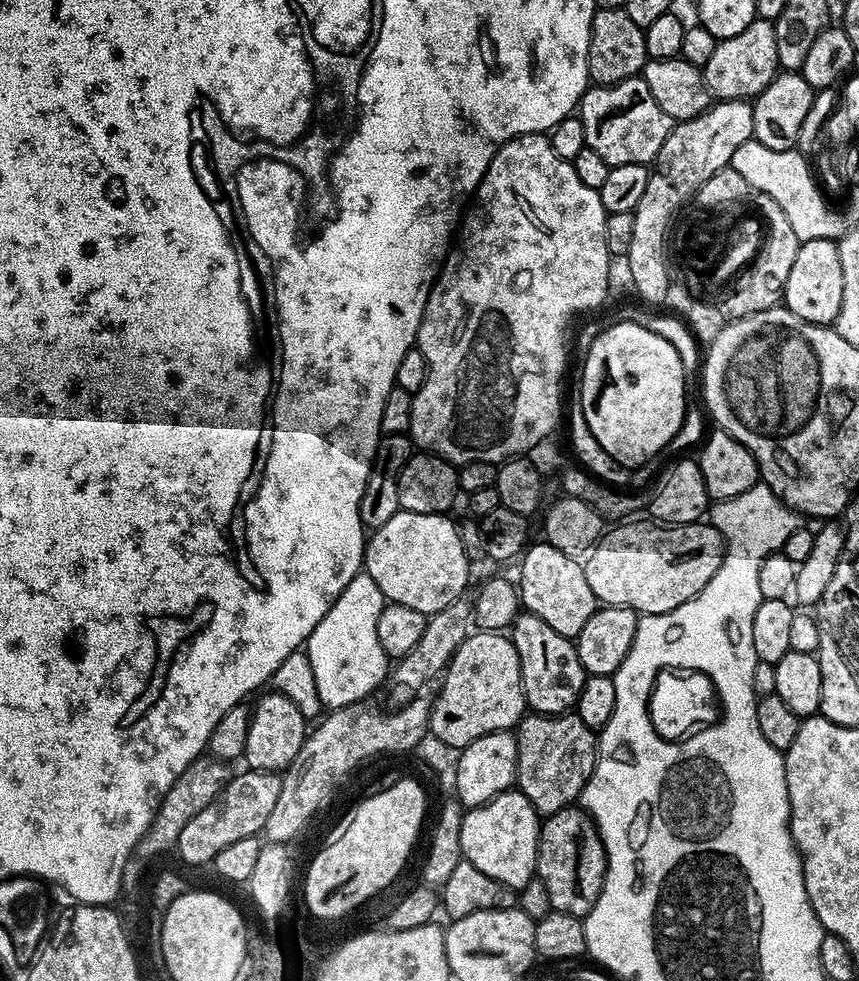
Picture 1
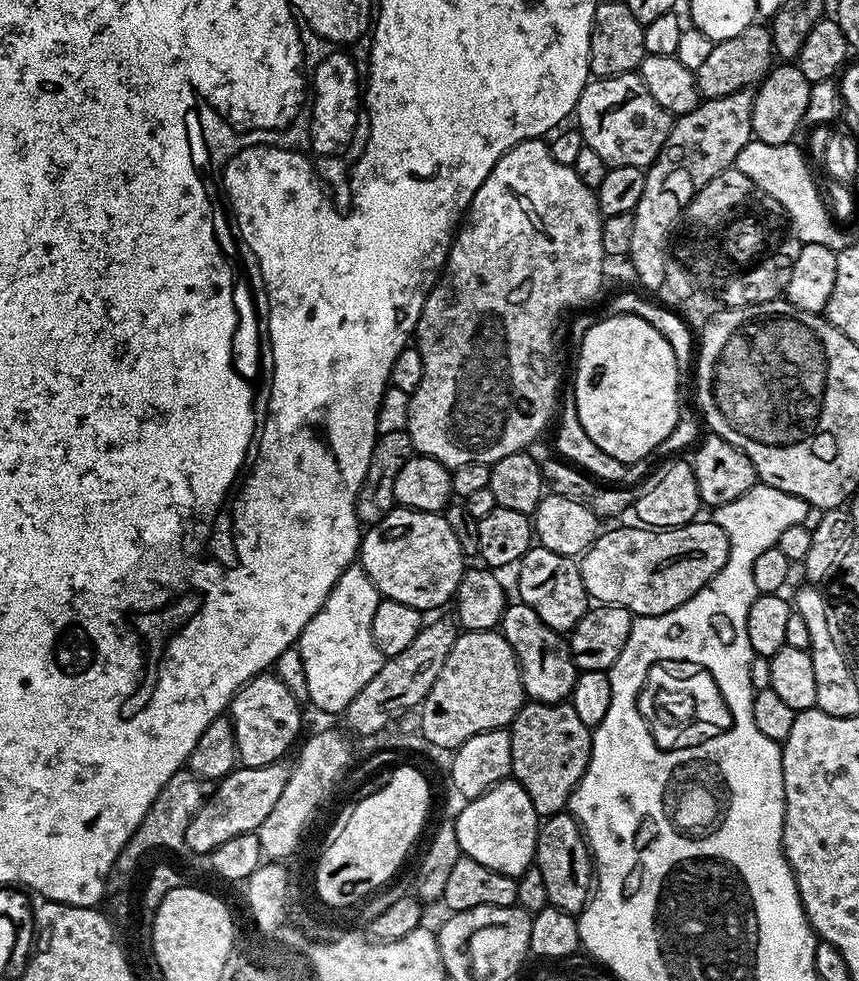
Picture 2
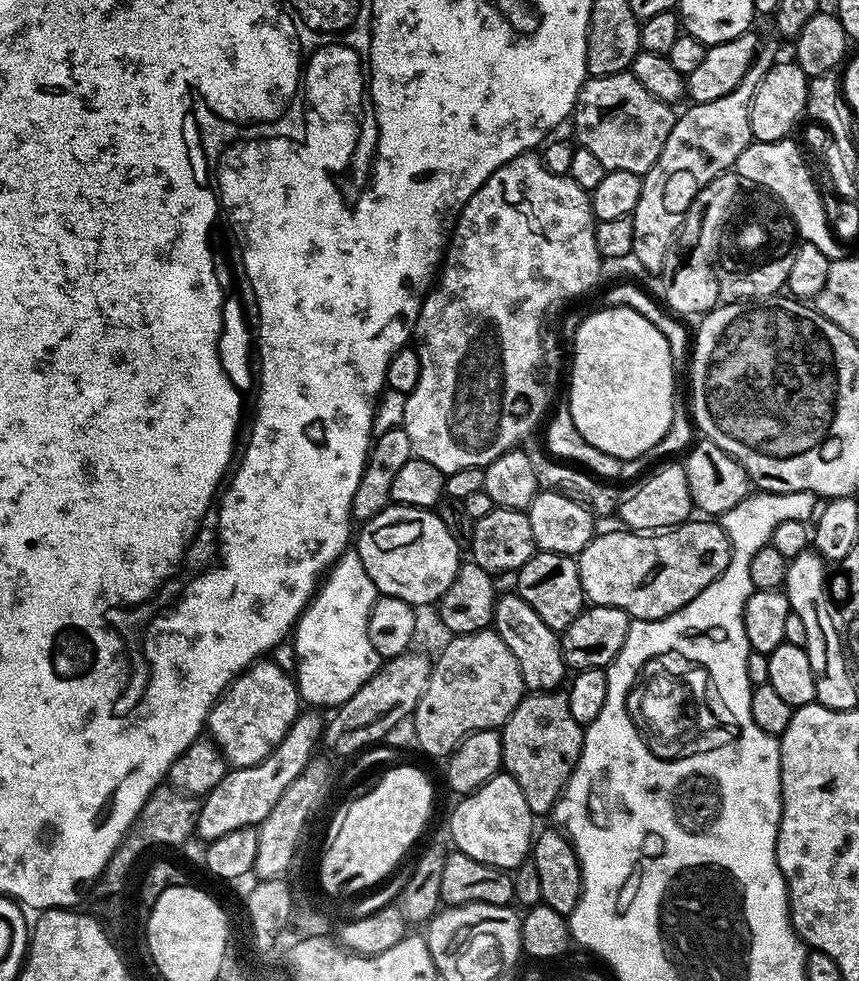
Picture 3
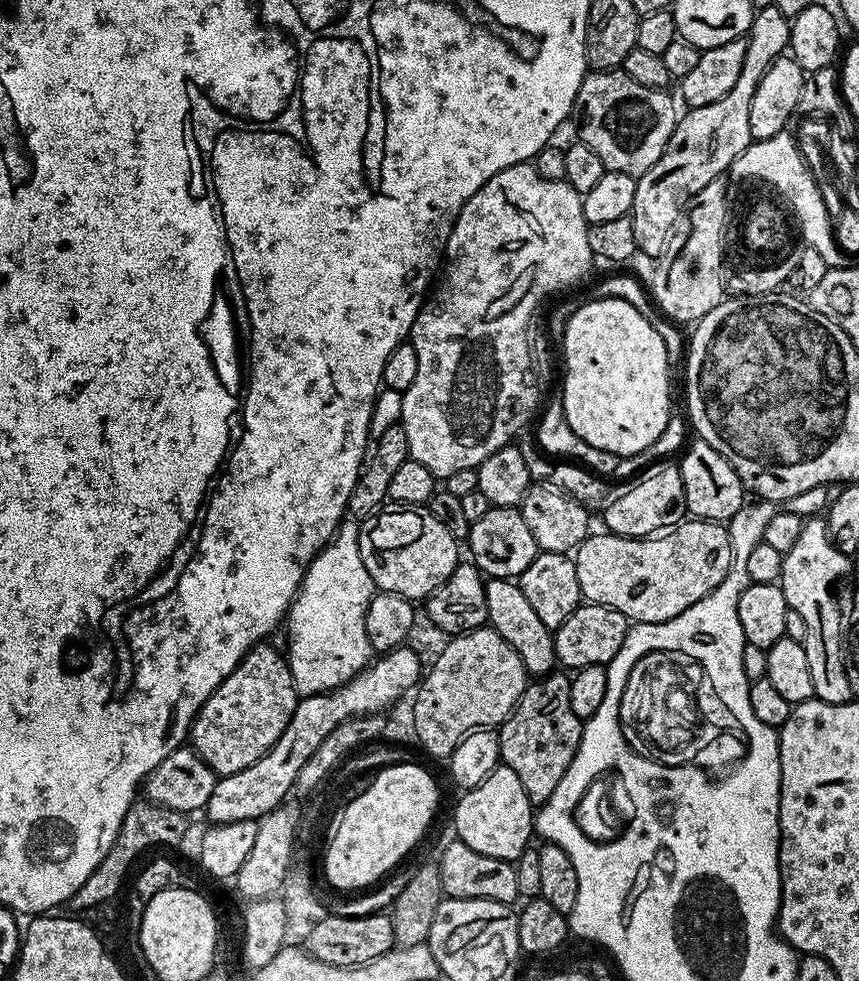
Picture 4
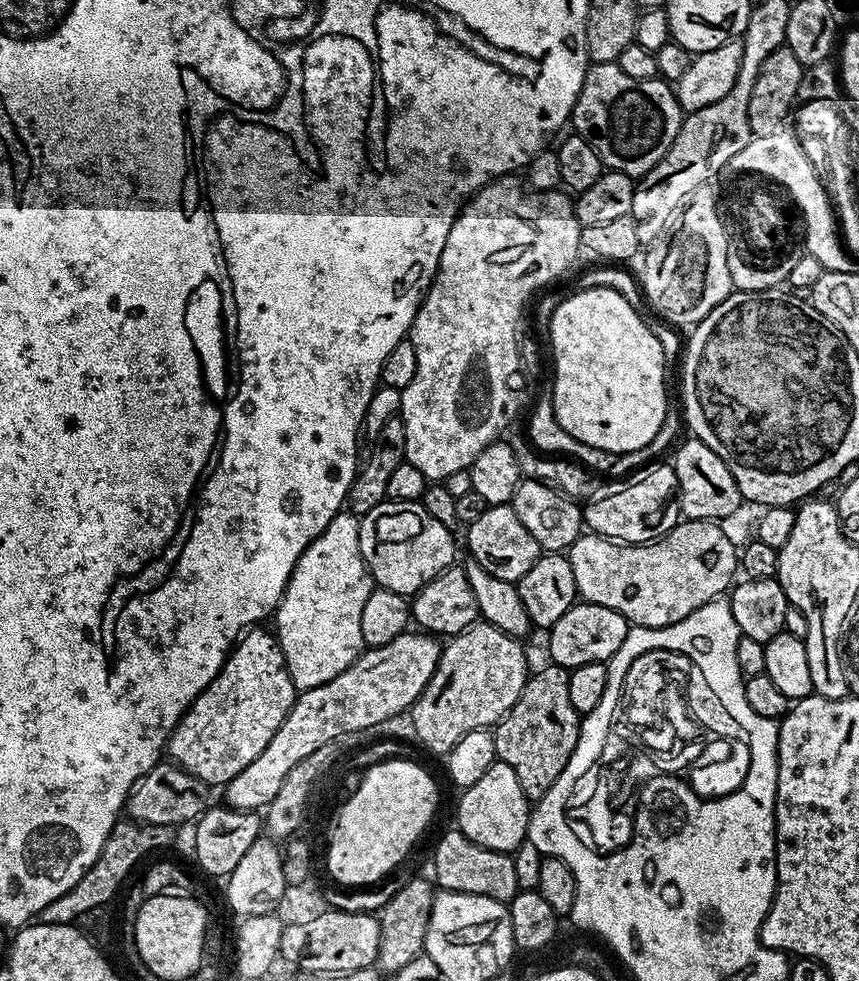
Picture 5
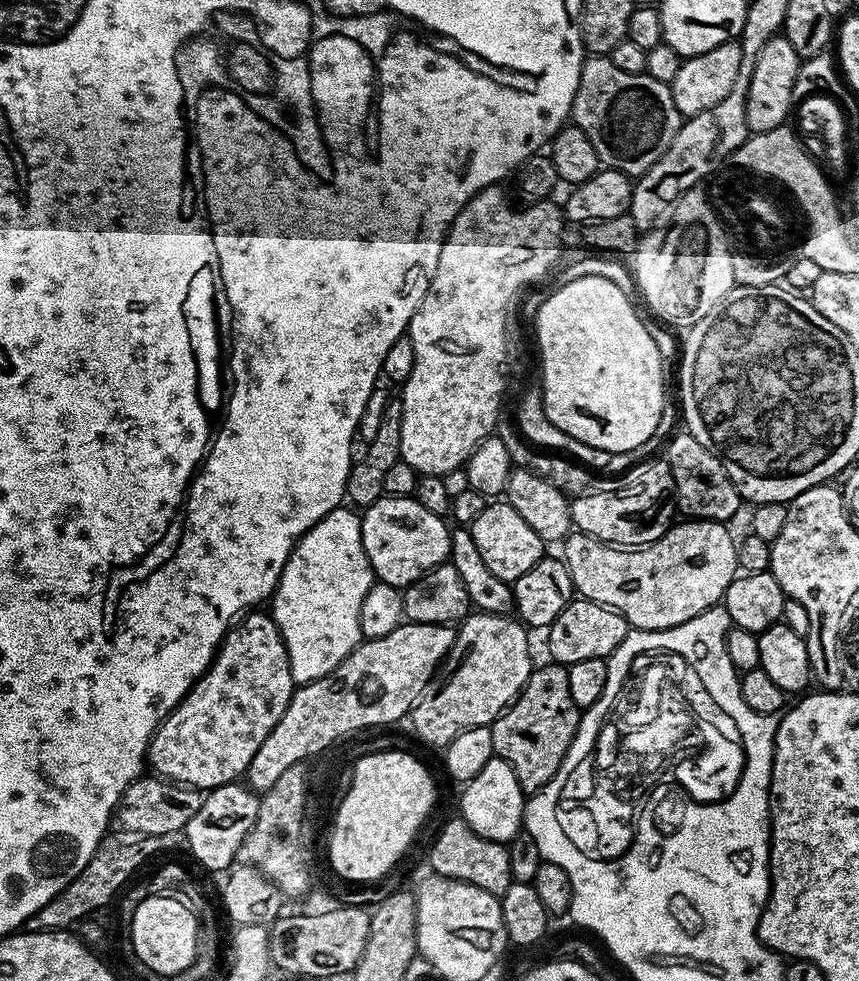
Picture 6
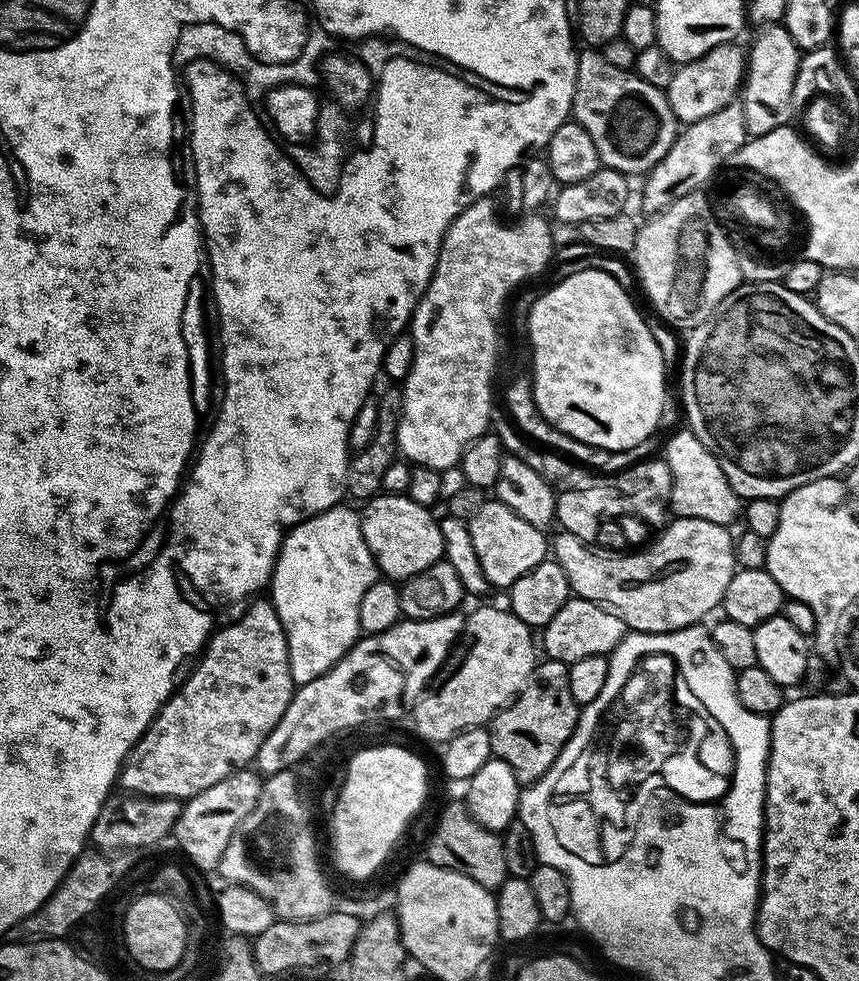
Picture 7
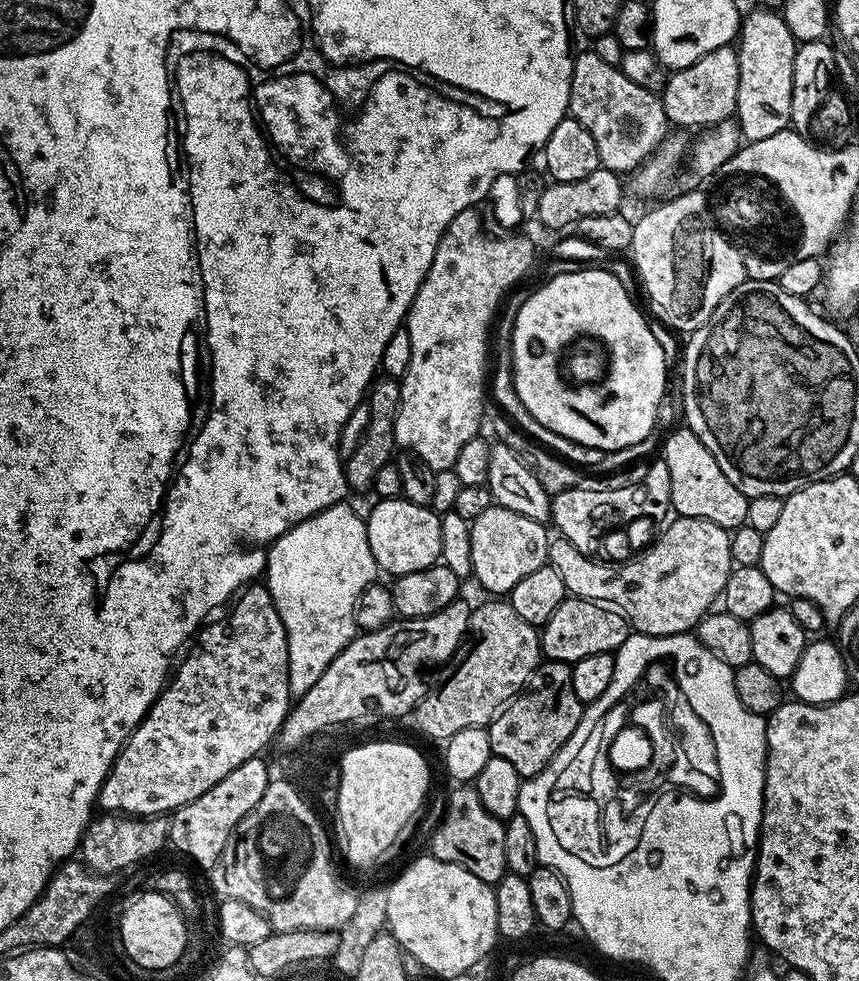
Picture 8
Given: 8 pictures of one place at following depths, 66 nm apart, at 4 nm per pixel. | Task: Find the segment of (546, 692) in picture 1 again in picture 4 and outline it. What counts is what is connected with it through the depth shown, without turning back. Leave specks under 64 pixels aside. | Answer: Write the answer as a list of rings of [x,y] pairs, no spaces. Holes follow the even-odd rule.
[[[489,579],[486,583],[486,610],[488,624],[498,634],[502,634],[502,638],[506,638],[510,646],[514,646],[518,658],[522,658],[522,666],[529,677],[547,676],[557,667],[553,629],[547,628],[539,620],[538,614],[534,614],[534,609],[530,607],[526,594],[522,594],[519,583],[512,580]]]

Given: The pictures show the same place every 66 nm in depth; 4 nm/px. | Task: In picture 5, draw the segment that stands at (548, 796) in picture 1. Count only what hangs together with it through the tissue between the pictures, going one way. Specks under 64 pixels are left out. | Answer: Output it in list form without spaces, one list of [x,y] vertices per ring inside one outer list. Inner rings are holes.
[[[551,662],[545,663],[545,665],[545,668],[540,668],[537,672],[535,669],[529,675],[518,702],[514,702],[514,706],[494,728],[497,760],[506,762],[510,766],[510,770],[514,770],[514,774],[518,774],[518,782],[522,782],[522,790],[532,802],[541,800],[546,794],[546,790],[550,790],[550,786],[554,786],[554,782],[558,782],[558,774],[562,774],[562,770],[566,770],[566,762],[570,762],[570,754],[574,754],[574,746],[578,746],[582,725],[581,713],[576,712],[570,702],[569,669]]]

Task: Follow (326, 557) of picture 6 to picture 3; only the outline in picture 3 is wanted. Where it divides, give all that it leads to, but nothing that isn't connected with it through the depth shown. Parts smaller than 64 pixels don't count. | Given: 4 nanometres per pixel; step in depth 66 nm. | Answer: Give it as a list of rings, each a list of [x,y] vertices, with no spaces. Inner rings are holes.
[[[354,550],[343,552],[335,564],[328,569],[322,583],[317,587],[315,596],[308,602],[307,608],[300,613],[296,621],[296,672],[294,679],[300,691],[301,701],[316,710],[335,710],[354,694],[358,694],[361,686],[377,672],[382,658],[370,646],[368,623],[370,610],[377,598],[377,590],[370,574],[366,574],[366,566],[362,566],[362,558]]]

